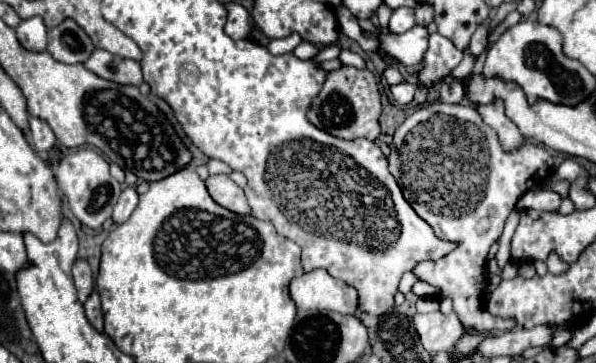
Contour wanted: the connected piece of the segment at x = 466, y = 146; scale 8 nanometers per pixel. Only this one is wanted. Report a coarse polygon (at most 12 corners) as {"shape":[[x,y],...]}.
{"shape":[[472,105],[416,109],[390,173],[456,249],[416,279],[466,331],[514,329],[482,305],[488,249],[554,171],[504,153]]}

